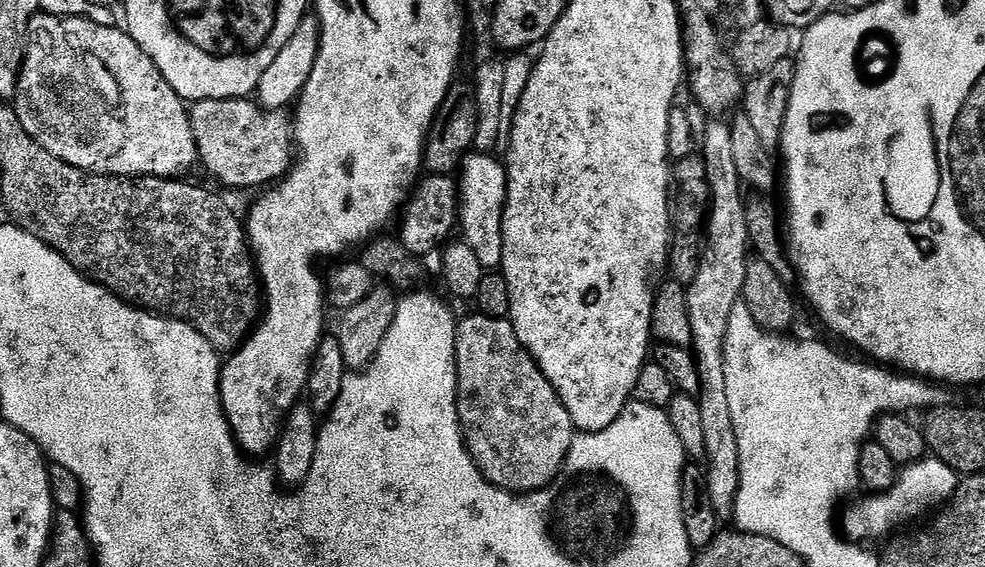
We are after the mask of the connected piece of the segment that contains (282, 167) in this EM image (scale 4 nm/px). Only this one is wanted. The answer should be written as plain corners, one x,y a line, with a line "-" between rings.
255,99
202,100
198,108
208,112
204,132
198,136
198,152
205,164
229,189
256,188
287,177
294,158
288,153
290,120
280,110
265,110

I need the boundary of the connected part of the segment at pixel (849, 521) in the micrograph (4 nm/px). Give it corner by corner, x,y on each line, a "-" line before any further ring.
925,458
907,465
903,469
904,481
897,488
892,488
881,496
868,496
865,500
858,501
846,516
846,528
849,532
847,535
856,542
880,540
883,536
890,535
899,524
904,524
907,520
916,520
919,516
926,515
931,508
939,509
947,505
958,492
957,469
943,458
935,459

